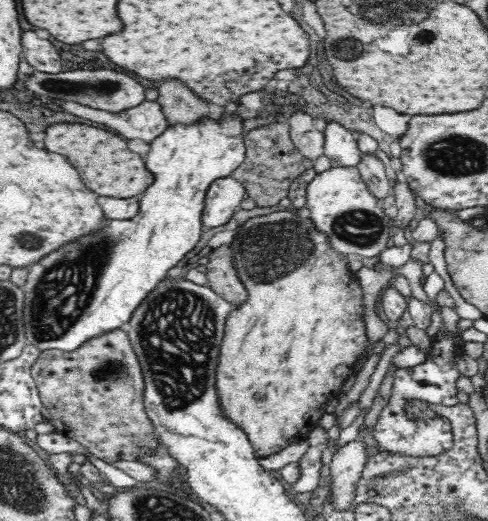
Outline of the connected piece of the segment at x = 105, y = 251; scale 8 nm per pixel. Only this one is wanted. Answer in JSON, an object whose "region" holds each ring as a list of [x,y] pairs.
{"region":[[[225,114],[217,123],[210,118],[190,127],[168,126],[150,145],[150,152],[146,156],[146,170],[152,172],[154,184],[141,194],[138,214],[126,221],[108,219],[106,230],[71,242],[28,268],[26,282],[21,287],[25,296],[23,327],[28,344],[41,351],[58,349],[74,352],[84,342],[98,338],[100,334],[122,329],[124,324],[130,322],[142,300],[156,290],[160,282],[170,278],[168,270],[176,267],[200,242],[207,191],[216,180],[231,177],[245,160],[246,148],[244,137],[241,136],[243,123],[236,114]]]}

